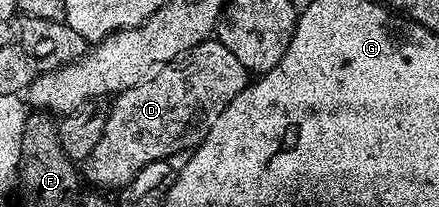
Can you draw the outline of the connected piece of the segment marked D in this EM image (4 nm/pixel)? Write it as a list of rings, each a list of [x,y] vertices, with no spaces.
[[[219,41],[200,43],[188,52],[186,57],[171,65],[161,66],[147,81],[121,91],[111,100],[106,129],[102,131],[102,141],[94,145],[94,153],[90,153],[90,157],[83,164],[83,178],[87,182],[89,179],[96,189],[123,189],[132,182],[138,172],[146,169],[146,165],[159,159],[168,159],[172,155],[191,152],[203,141],[206,133],[210,133],[210,125],[218,121],[226,105],[230,105],[230,101],[234,101],[234,97],[238,97],[238,93],[242,93],[242,89],[247,87],[249,82],[250,72],[230,53],[226,45]]]

